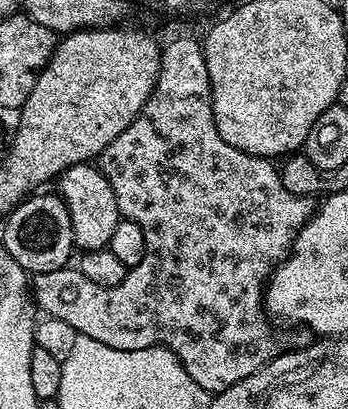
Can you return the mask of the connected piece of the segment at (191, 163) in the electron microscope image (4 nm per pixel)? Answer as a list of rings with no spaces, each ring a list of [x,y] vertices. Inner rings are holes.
[[[179,35],[176,39],[169,40],[168,43],[164,42],[161,50],[163,56],[159,62],[159,76],[149,101],[145,101],[141,113],[132,121],[129,129],[125,129],[125,133],[121,133],[121,137],[114,139],[97,160],[103,176],[109,181],[109,185],[117,197],[120,216],[141,225],[141,233],[145,233],[145,257],[141,257],[141,265],[130,268],[127,276],[121,281],[121,285],[112,287],[93,285],[93,281],[89,281],[89,277],[85,277],[71,265],[49,273],[41,273],[34,276],[33,279],[33,299],[44,316],[69,321],[69,325],[73,325],[73,329],[80,335],[89,337],[93,341],[101,341],[101,345],[109,345],[113,349],[122,351],[145,349],[156,345],[168,347],[181,361],[185,373],[189,373],[189,377],[193,377],[193,381],[197,381],[197,385],[201,385],[201,389],[205,389],[208,393],[218,393],[229,389],[229,385],[237,385],[237,381],[260,371],[276,354],[277,348],[275,348],[274,341],[271,340],[270,325],[272,326],[272,324],[265,318],[265,284],[270,279],[272,271],[291,254],[291,247],[295,244],[299,231],[303,228],[303,224],[311,218],[313,203],[310,198],[289,193],[289,189],[285,189],[285,185],[281,185],[279,167],[271,164],[274,162],[270,158],[245,153],[241,149],[229,145],[229,141],[225,141],[221,137],[221,133],[217,133],[211,108],[209,69],[205,69],[202,42],[198,38],[190,39],[187,35]]]

